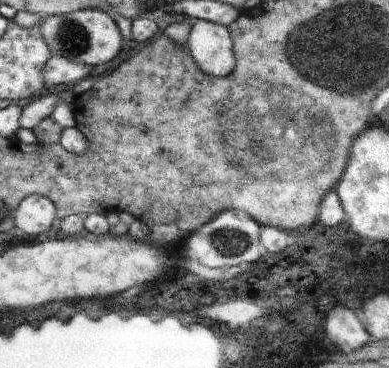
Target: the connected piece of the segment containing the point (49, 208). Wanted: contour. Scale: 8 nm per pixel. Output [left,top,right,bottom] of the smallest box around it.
[17,194,59,235]

